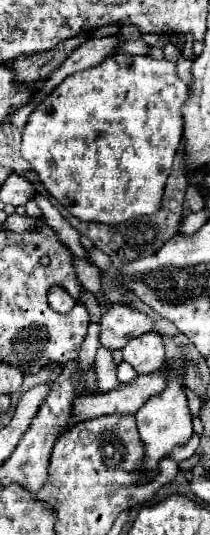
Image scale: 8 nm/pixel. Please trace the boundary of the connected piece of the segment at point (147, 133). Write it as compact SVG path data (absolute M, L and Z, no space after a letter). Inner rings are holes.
M118 53L92 69L68 75L32 111L22 133L22 155L30 161L46 191L82 221L118 225L136 215L152 215L160 209L164 183L182 141L182 107L186 101L188 85L176 77L172 61Z

